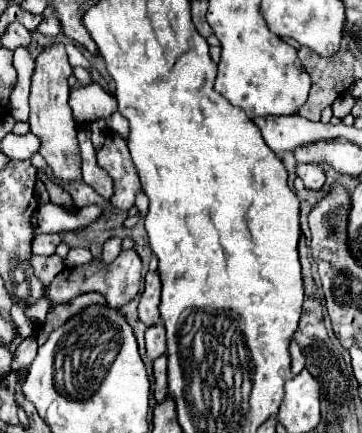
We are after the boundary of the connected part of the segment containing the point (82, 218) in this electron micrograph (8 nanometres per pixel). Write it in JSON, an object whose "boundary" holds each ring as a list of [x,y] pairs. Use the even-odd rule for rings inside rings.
{"boundary":[[[42,203],[34,215],[34,235],[40,233],[62,233],[62,231],[74,231],[80,227],[86,227],[88,223],[96,221],[102,215],[102,207],[88,205],[78,211],[78,215],[68,215],[60,205],[56,203]]]}

